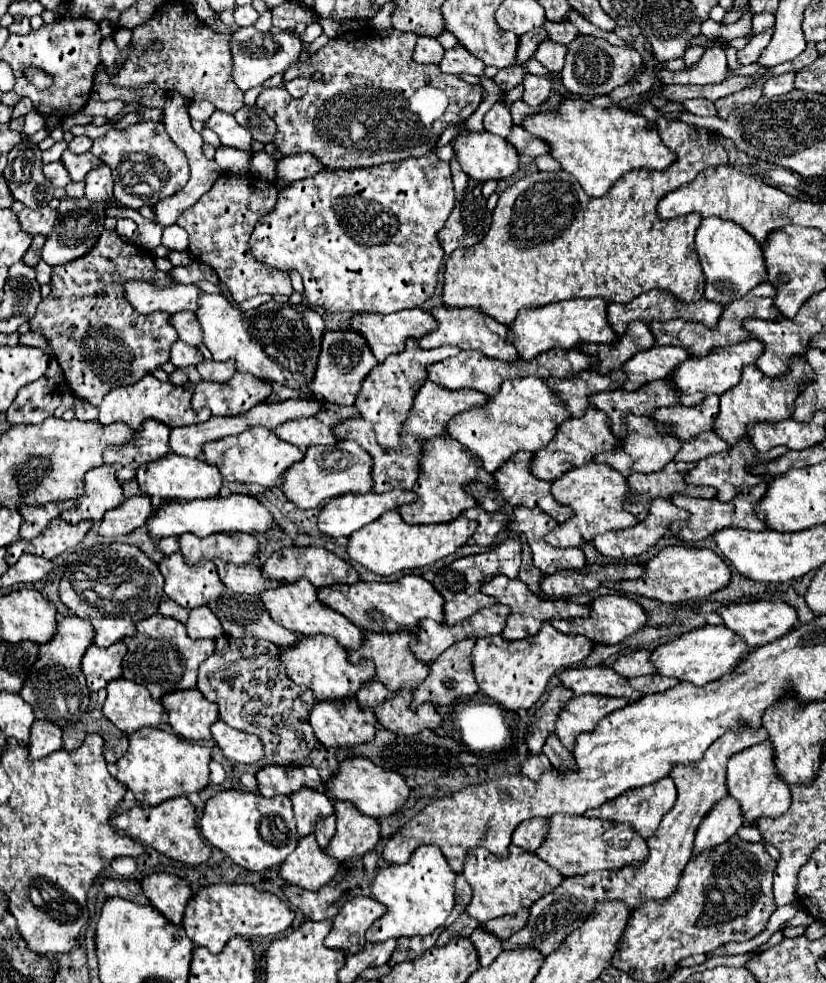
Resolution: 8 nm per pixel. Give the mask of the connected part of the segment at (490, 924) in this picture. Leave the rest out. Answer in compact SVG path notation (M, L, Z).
M521 909L517 915L487 921L487 923L483 923L483 929L489 929L489 933L507 941L507 937L517 933L517 929L523 929L523 923L527 923L527 913L529 913L529 909Z

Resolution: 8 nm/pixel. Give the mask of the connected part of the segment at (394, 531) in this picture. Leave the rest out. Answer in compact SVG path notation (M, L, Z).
M391 511L383 513L383 517L379 517L371 525L365 525L363 529L351 533L347 543L347 553L353 561L361 563L369 571L389 577L403 569L425 567L455 553L455 549L463 547L471 539L475 529L477 523L467 519L465 515L459 515L455 521L439 525L407 525L397 511Z

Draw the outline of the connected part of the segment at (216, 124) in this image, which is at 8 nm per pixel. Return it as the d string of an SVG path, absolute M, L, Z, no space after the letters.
M215 111L211 115L211 119L207 121L207 125L219 135L221 139L221 145L229 145L229 147L237 147L237 149L243 149L243 151L249 151L249 145L251 145L251 133L247 133L247 129L243 129L233 115L229 113L223 113L223 111Z

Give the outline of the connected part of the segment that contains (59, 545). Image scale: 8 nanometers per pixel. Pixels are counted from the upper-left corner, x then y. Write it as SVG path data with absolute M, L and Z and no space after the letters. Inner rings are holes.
M55 519L33 541L19 539L19 541L11 543L7 547L5 561L9 565L13 565L13 563L17 563L17 559L23 553L31 553L31 555L37 555L37 557L53 559L53 557L61 555L63 551L67 551L67 549L75 547L77 543L81 543L81 539L87 535L89 529L91 529L91 523L89 521L81 521L77 525L71 525L71 523L63 521L63 519Z

